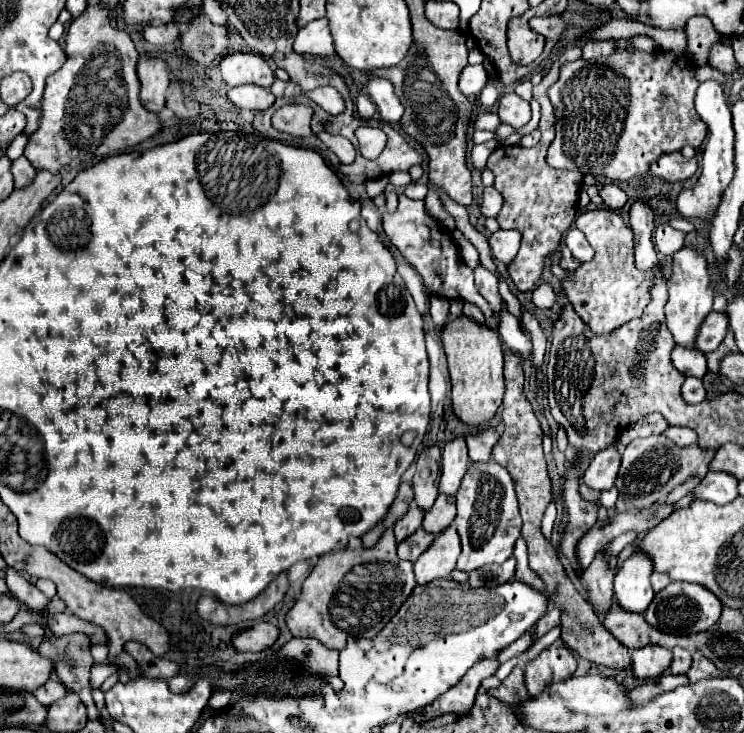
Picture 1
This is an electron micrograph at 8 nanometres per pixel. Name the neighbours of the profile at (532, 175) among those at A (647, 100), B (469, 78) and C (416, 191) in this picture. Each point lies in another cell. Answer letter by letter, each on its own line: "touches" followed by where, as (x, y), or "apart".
A: touches (554, 123)
B: apart
C: apart

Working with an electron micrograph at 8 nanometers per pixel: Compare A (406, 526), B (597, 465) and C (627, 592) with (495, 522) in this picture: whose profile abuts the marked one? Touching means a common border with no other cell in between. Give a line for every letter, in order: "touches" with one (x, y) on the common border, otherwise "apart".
A: apart
B: apart
C: apart

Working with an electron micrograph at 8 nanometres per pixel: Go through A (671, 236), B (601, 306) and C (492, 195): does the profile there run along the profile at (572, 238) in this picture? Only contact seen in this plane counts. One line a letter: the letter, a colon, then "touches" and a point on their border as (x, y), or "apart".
A: apart
B: touches (587, 242)
C: apart

